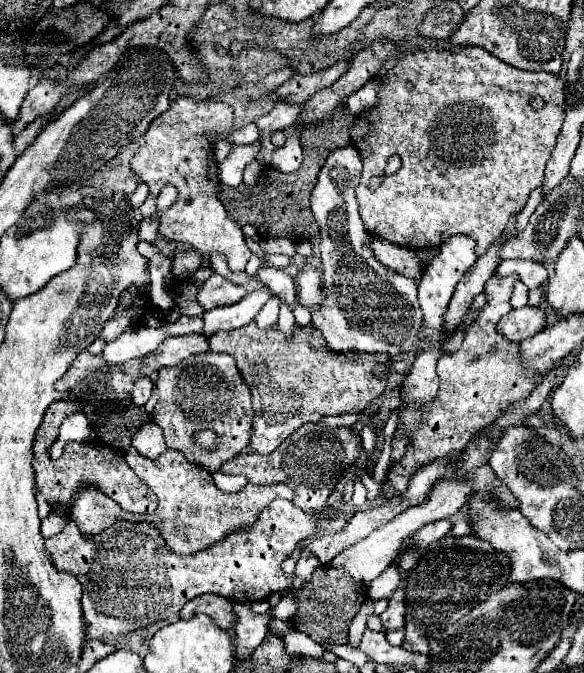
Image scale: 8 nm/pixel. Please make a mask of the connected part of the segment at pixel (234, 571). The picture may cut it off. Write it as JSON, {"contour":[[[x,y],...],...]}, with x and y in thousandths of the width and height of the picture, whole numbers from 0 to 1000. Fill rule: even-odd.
{"contour":[[[469,743],[445,761],[445,767],[432,782],[408,785],[397,793],[390,793],[384,802],[336,820],[332,838],[318,835],[308,826],[298,826],[284,811],[284,805],[277,802],[274,790],[264,785],[264,779],[219,776],[219,773],[205,773],[188,785],[182,785],[178,790],[151,799],[137,793],[127,776],[120,776],[103,793],[79,802],[79,817],[92,832],[92,841],[99,847],[123,850],[144,874],[140,900],[144,900],[144,924],[151,930],[147,933],[151,948],[195,954],[202,951],[202,945],[212,945],[216,939],[229,939],[233,933],[247,933],[267,924],[298,924],[318,895],[353,880],[428,897],[438,892],[455,892],[459,883],[469,877],[483,880],[497,874],[500,862],[493,862],[483,853],[483,835],[503,820],[503,811],[517,799],[524,799],[527,793],[538,793],[548,773],[555,770],[572,770],[572,758],[555,761],[555,767],[545,767],[545,764],[527,767],[493,743]]]}

